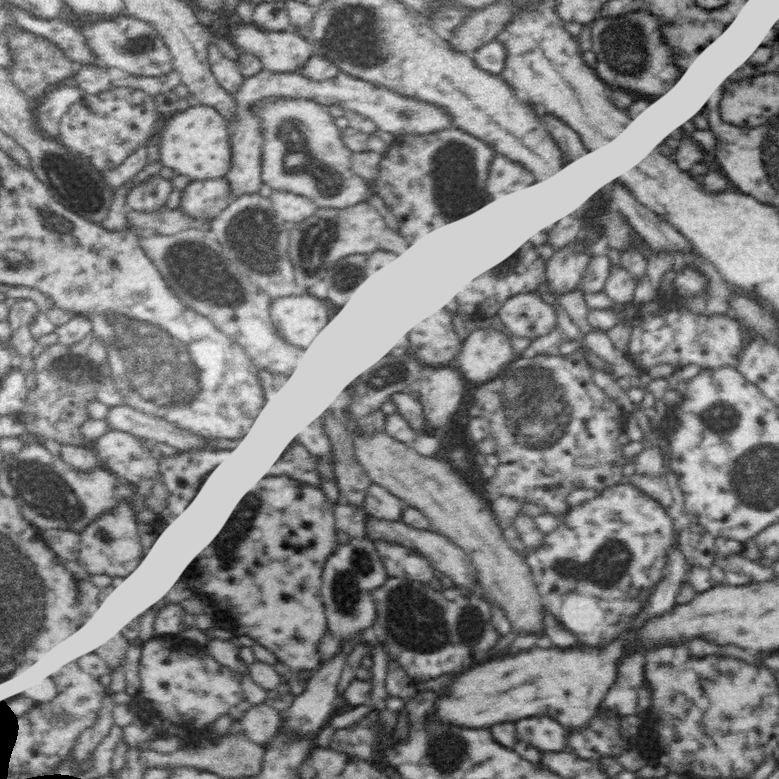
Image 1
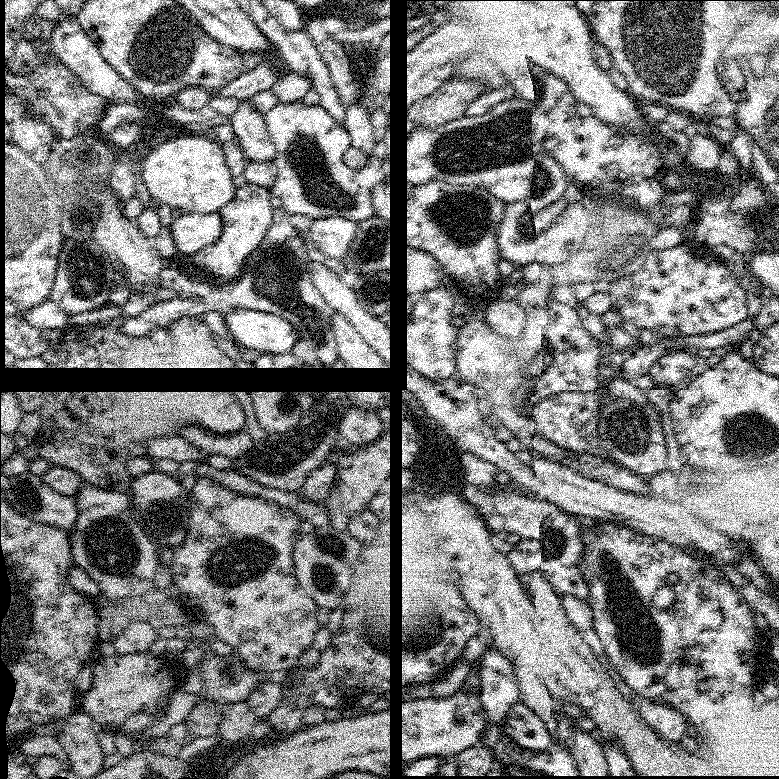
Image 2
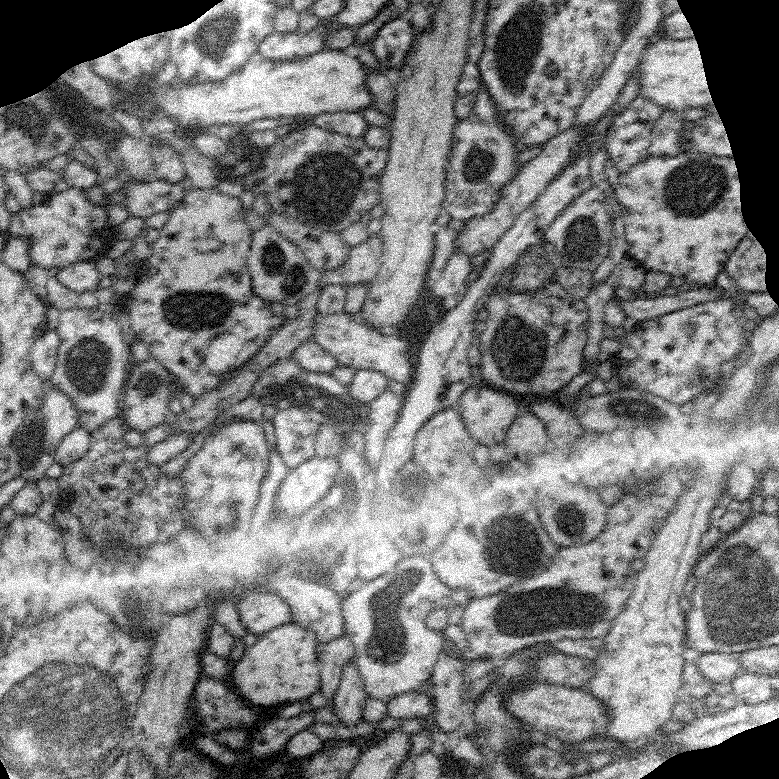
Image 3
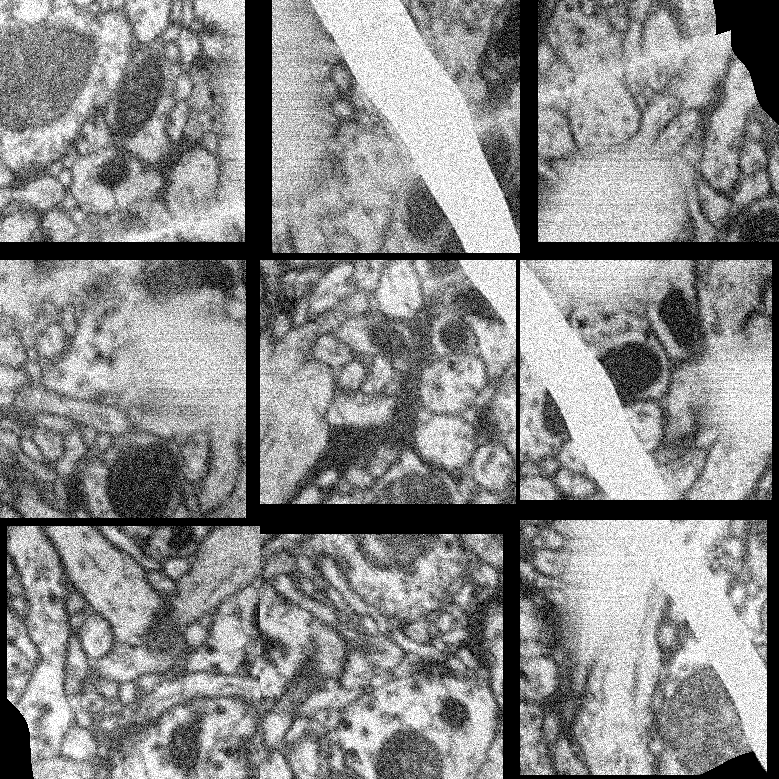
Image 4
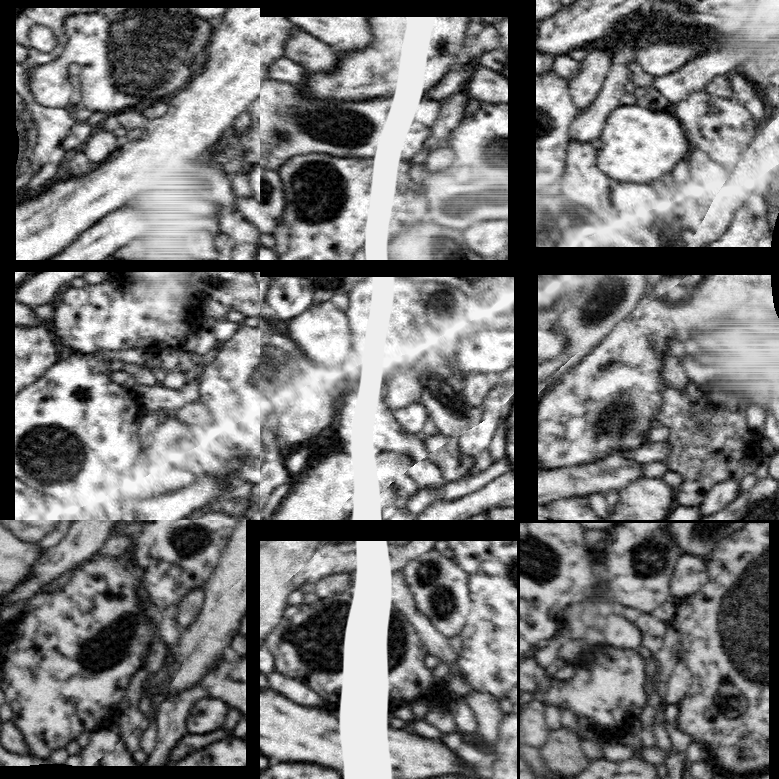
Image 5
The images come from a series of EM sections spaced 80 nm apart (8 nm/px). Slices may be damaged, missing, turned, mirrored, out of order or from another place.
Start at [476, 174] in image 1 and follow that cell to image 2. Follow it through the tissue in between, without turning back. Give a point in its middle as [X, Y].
[459, 225]

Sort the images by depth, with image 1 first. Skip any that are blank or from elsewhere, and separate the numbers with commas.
1, 4, 5, 3, 2

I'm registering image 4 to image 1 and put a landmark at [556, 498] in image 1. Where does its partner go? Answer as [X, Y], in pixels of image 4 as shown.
[314, 586]

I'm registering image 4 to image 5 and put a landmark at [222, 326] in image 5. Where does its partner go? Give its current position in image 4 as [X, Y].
[475, 578]

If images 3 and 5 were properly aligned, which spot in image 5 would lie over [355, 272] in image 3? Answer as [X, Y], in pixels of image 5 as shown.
[342, 549]

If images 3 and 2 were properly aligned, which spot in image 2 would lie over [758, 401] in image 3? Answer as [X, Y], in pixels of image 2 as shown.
[734, 221]

